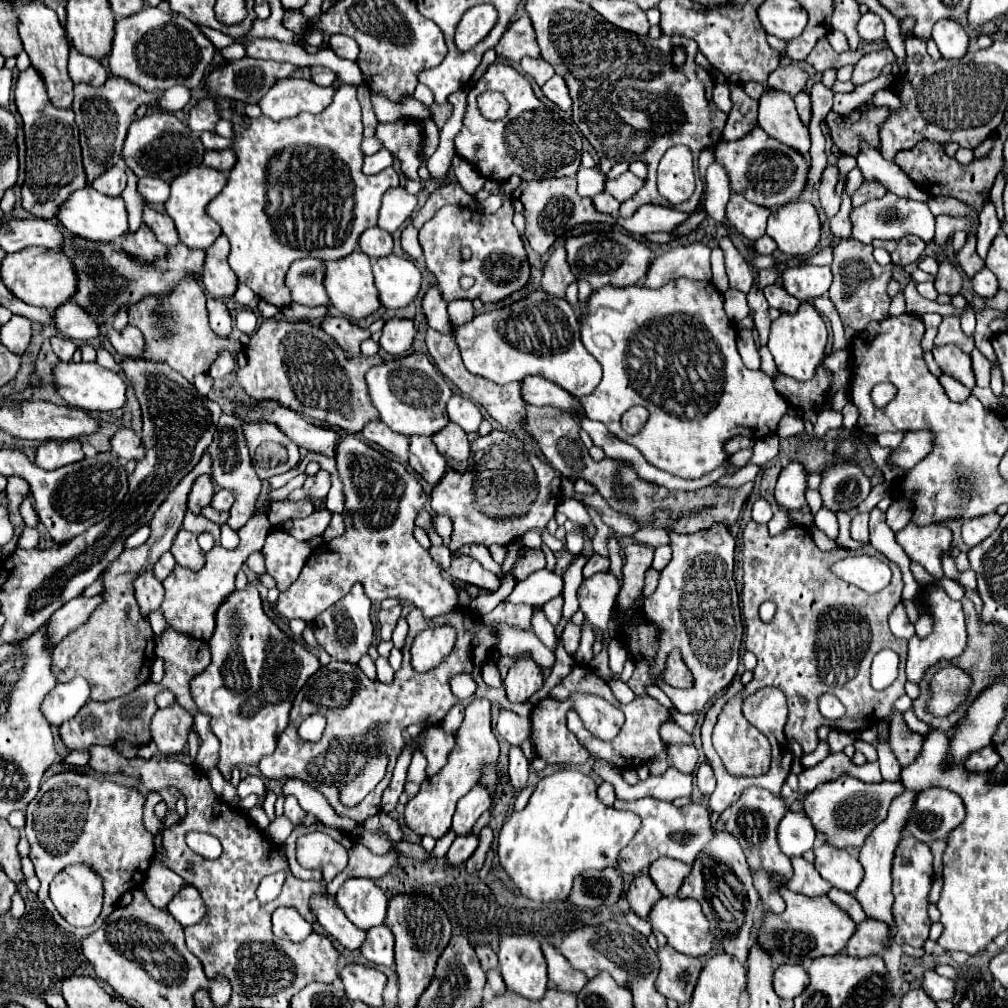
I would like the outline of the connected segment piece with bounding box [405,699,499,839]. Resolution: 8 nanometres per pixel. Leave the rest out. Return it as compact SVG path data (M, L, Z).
M475 699L465 707L465 719L455 733L455 747L449 753L449 759L437 775L421 783L421 791L405 807L405 823L417 835L431 835L433 839L443 837L451 829L451 817L455 813L457 801L467 795L473 785L479 783L483 769L497 763L499 745L491 731L491 703L487 699Z

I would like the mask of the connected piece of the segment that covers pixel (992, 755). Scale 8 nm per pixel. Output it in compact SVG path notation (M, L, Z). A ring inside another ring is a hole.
M983 747L979 751L969 753L969 757L965 759L965 767L969 771L989 771L999 763L999 755L995 751L995 747Z

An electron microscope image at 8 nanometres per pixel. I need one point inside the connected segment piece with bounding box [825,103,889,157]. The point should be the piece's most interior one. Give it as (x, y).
(862, 124)

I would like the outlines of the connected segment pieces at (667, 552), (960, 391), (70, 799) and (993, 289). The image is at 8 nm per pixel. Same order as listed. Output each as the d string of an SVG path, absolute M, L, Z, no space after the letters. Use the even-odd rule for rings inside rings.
M669 545L657 547L657 549L655 549L655 559L653 559L653 565L651 565L651 567L653 567L655 571L663 571L669 561L671 561L671 547L669 547Z
M941 375L939 377L939 383L943 385L943 389L947 391L947 395L953 399L953 401L965 401L969 395L971 395L971 391L967 389L967 387L963 387L957 379L953 379L953 377L947 377L947 375Z
M61 771L49 777L41 785L37 797L27 805L25 835L31 843L29 859L33 861L35 875L41 881L37 897L59 927L75 933L77 937L87 937L99 929L105 917L119 905L119 897L125 891L143 883L155 855L153 837L143 827L143 805L145 797L137 789L117 785L113 781L99 781L93 775L79 775L73 771ZM71 863L87 863L103 879L103 911L93 929L69 927L49 899L49 883Z
M983 267L981 271L977 271L971 281L973 281L975 293L981 295L981 297L993 297L997 293L997 289L999 289L997 277L987 267Z

